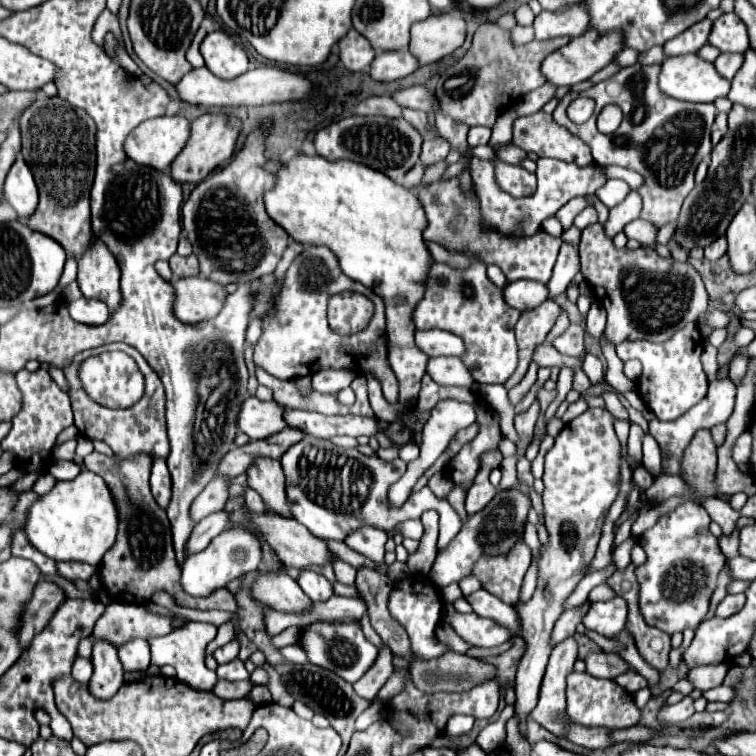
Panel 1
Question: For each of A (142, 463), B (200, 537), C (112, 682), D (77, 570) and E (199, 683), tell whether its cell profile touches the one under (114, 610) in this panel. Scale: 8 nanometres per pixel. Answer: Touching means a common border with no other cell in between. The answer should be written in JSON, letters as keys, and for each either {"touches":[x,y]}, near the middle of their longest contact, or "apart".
{"A":{"touches":[128,602]},"B":"apart","C":{"touches":[106,639]},"D":"apart","E":{"touches":[160,635]}}

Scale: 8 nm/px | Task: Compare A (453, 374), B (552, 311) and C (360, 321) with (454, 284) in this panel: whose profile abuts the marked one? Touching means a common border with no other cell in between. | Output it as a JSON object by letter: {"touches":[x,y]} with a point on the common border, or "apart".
{"A":{"touches":[468,370]},"B":{"touches":[517,348]},"C":"apart"}

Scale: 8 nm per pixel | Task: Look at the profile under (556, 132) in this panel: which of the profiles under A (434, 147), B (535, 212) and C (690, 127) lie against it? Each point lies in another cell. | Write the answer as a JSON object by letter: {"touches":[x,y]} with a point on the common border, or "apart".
{"A":"apart","B":{"touches":[567,162]},"C":{"touches":[574,136]}}

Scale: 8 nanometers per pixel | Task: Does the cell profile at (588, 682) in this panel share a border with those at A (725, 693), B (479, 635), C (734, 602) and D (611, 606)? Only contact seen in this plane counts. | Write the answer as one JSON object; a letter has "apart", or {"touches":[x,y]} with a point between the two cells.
{"A":"apart","B":"apart","C":"apart","D":"apart"}

